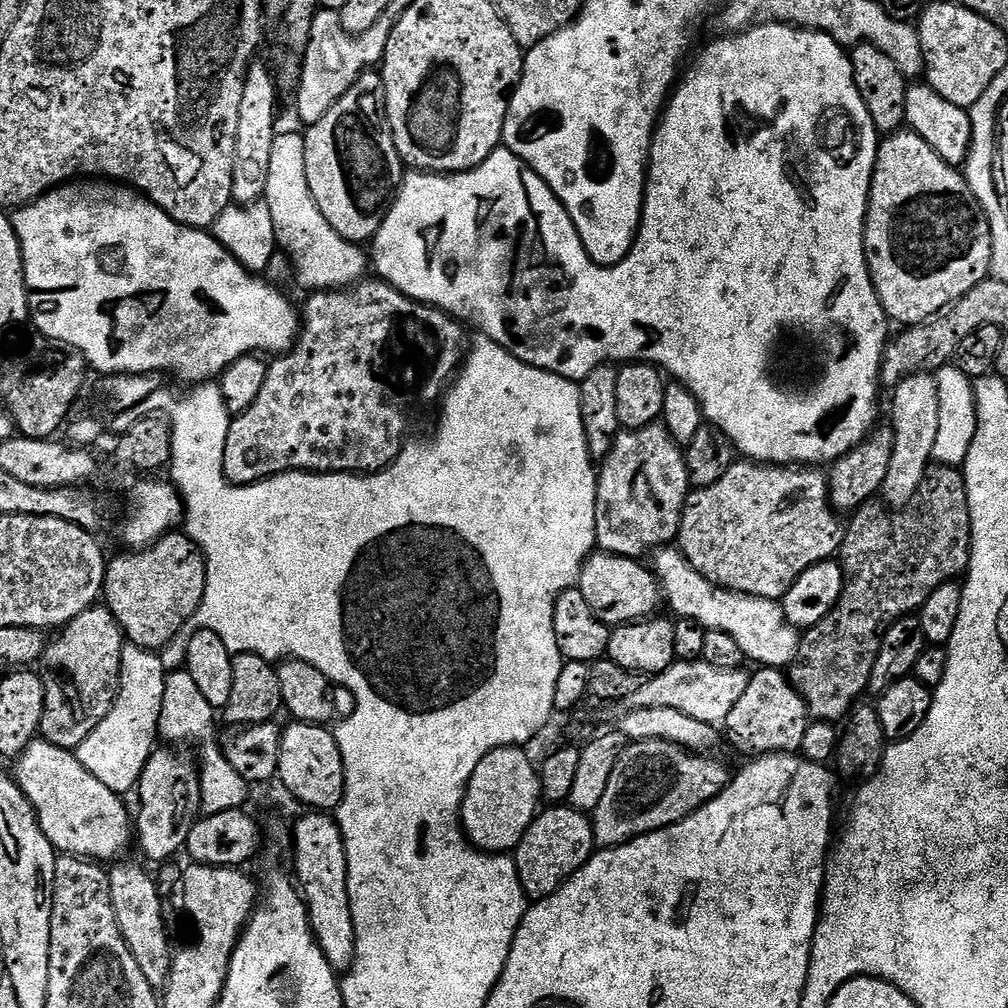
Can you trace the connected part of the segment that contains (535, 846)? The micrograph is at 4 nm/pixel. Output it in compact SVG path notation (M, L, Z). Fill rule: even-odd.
M571 806L545 807L526 830L522 842L514 849L516 869L525 897L535 902L553 896L593 856L596 847L592 821L585 813Z

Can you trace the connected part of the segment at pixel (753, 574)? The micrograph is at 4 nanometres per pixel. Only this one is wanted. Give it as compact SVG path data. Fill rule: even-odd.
M734 462L714 486L695 489L686 504L680 518L680 552L710 582L747 596L783 601L790 586L807 568L833 559L844 545L845 521L832 507L827 475L816 466Z

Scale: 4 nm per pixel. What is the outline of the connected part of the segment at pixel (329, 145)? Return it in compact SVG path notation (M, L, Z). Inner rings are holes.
M376 70L363 72L344 97L317 124L307 129L304 145L306 182L326 222L330 222L330 226L344 240L371 241L396 201L396 193L400 191L406 175L406 165L394 146L392 131L388 128L383 75Z

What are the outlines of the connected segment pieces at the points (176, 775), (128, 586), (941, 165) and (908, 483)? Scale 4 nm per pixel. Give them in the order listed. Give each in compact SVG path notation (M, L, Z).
M163 746L157 747L155 751L153 751L151 758L146 762L146 766L142 770L142 774L140 775L140 782L138 785L138 793L140 792L140 817L137 815L134 820L134 832L138 837L138 844L140 840L140 848L145 852L146 855L149 856L150 859L156 860L155 862L168 862L173 859L172 856L176 851L183 849L187 842L187 839L190 835L190 830L197 822L198 817L201 815L202 809L200 807L200 769L198 767L197 761L195 759L192 760L190 757L184 753L184 750L177 750L172 746L164 746L168 748L163 748Z
M173 530L146 548L125 551L125 556L116 556L107 561L104 569L103 603L114 614L120 630L131 643L139 648L162 650L191 621L204 597L208 581L208 566L200 547L183 531Z
M901 130L879 141L876 150L876 168L872 171L872 189L868 192L868 214L864 225L864 257L868 260L868 273L872 275L872 284L876 287L878 298L882 302L884 312L889 321L900 323L900 326L911 326L928 320L934 314L951 308L956 301L961 300L974 286L989 279L992 270L992 235L988 218L980 208L980 203L974 198L968 181L953 165L947 164L932 149L926 141L914 131Z
M919 372L895 385L893 392L896 393L892 396L890 427L894 434L894 454L890 454L890 470L886 470L882 500L885 505L899 510L912 501L933 463L934 441L938 439L938 386L935 375Z

